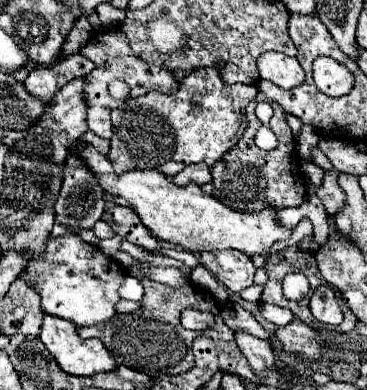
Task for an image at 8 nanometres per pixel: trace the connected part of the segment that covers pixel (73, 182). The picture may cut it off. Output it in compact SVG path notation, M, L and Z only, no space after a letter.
M70 153L66 163L68 165L64 165L62 189L60 189L60 195L56 201L56 223L64 225L68 229L68 233L78 235L78 231L90 231L94 227L94 223L100 221L100 217L106 209L106 199L104 199L102 187L98 187L98 181L90 175L90 171L86 171L86 167L80 167L82 161L78 157L74 157Z

